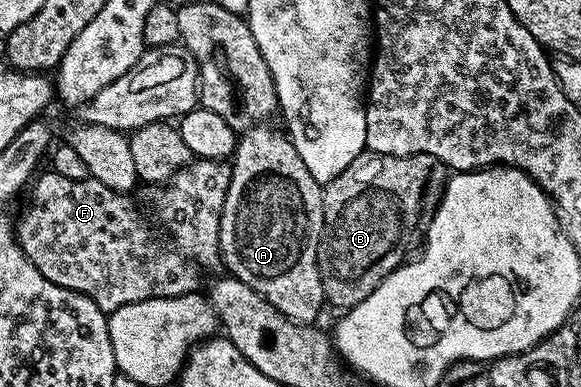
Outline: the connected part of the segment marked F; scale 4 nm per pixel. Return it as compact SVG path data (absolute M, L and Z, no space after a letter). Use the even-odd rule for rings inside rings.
M196 159L156 191L159 193L155 196L155 212L159 215L164 230L175 239L176 249L166 248L139 221L139 216L131 209L126 195L117 193L92 178L84 179L71 181L59 172L45 173L39 181L34 181L36 184L31 192L31 201L28 202L23 217L17 220L17 239L21 250L29 262L33 262L33 266L37 266L37 270L49 278L49 282L74 292L84 292L89 299L97 302L103 312L110 314L133 302L194 293L199 284L199 272L195 269L195 264L200 264L203 268L220 267L221 210L225 206L225 194L231 181L230 163Z

